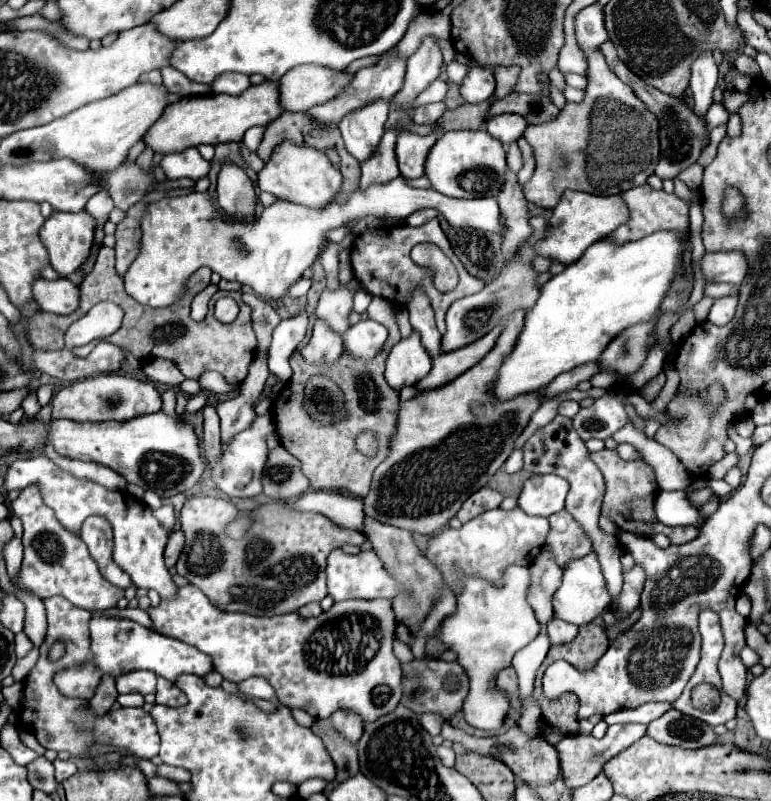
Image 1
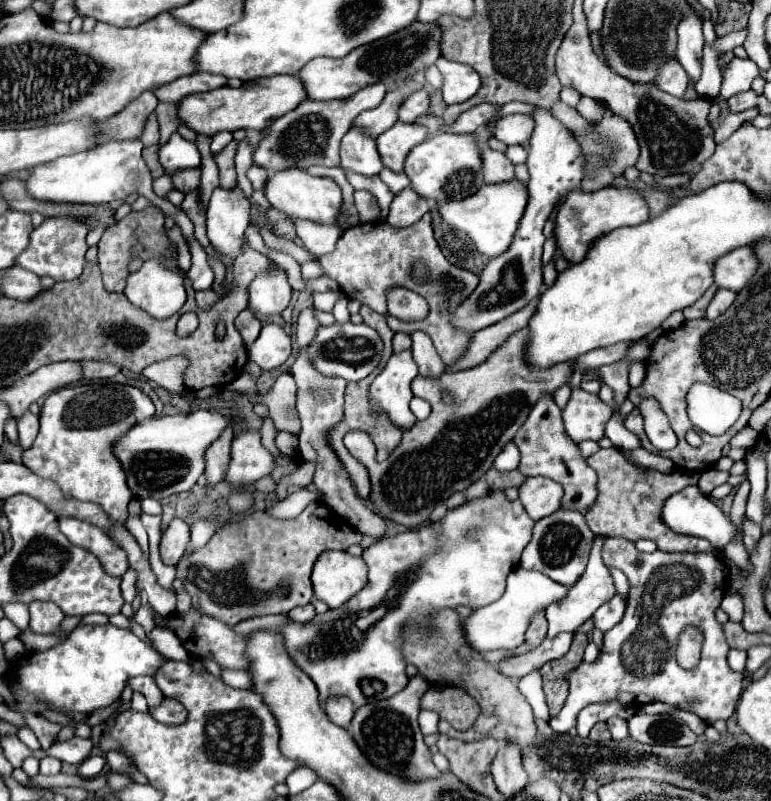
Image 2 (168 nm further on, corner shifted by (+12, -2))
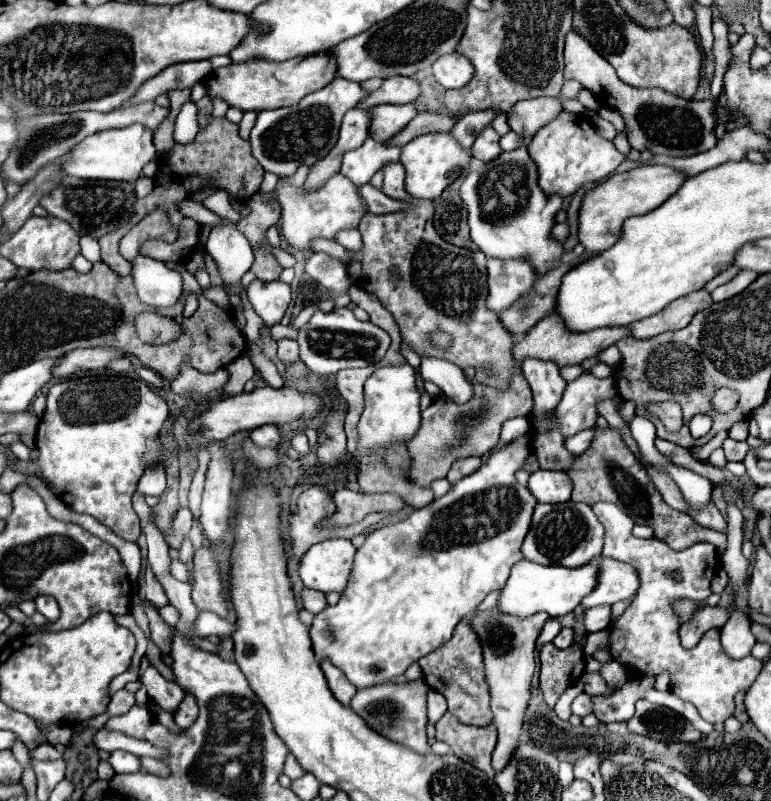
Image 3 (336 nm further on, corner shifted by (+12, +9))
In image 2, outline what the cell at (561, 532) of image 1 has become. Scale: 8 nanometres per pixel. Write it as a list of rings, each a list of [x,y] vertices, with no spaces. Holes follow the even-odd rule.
[[[559,509],[553,515],[547,515],[535,523],[533,537],[521,555],[521,567],[531,571],[541,571],[553,581],[571,587],[585,571],[593,541],[595,533],[587,527],[585,517],[581,513]]]

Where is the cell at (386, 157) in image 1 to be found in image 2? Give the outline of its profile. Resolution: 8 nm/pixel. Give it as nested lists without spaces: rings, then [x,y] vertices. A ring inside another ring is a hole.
[[[355,191],[355,205],[359,209],[361,223],[371,223],[373,219],[379,219],[381,215],[377,199],[371,197],[367,191]]]

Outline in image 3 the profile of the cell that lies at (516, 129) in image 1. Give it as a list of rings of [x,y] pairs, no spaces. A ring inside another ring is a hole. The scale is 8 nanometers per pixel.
[[[559,98],[523,100],[507,112],[507,124],[515,134],[523,138],[531,138],[539,128],[551,122],[559,112],[561,112]]]

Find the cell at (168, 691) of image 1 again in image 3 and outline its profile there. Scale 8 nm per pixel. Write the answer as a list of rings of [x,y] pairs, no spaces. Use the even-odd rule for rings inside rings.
[[[185,694],[185,698],[181,700],[179,708],[173,712],[173,720],[179,728],[189,728],[193,724],[193,720],[197,718],[197,702],[191,694]]]

